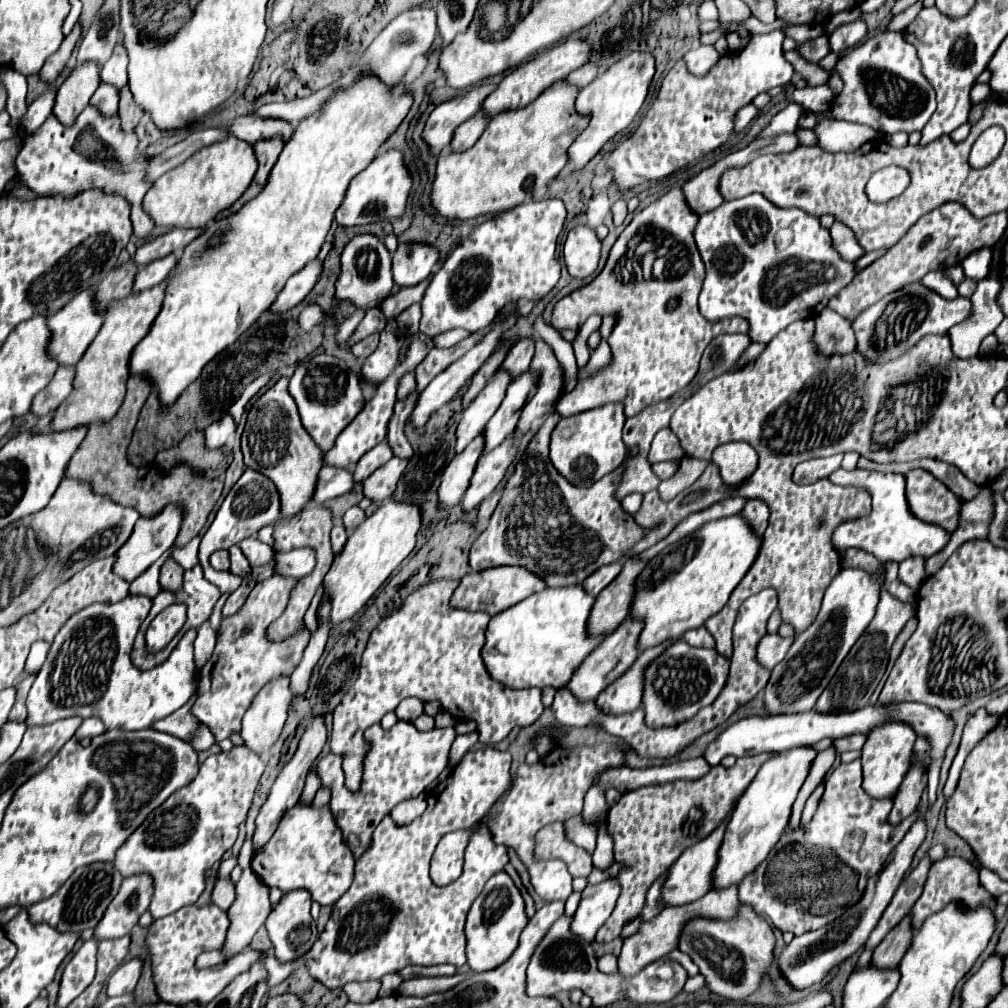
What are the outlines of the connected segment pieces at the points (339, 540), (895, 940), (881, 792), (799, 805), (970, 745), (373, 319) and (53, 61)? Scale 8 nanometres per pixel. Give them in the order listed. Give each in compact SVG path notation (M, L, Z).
M336 523L336 525L332 527L332 547L334 547L334 553L338 553L338 551L342 549L346 537L348 537L346 527L344 527L342 523Z
M904 917L874 949L872 961L874 965L882 965L882 969L892 969L900 963L906 949L912 943L912 929L910 929L910 917Z
M888 723L880 725L870 733L862 747L862 771L864 771L864 783L862 789L874 797L874 799L894 799L898 793L898 787L902 785L910 765L912 765L912 747L916 741L914 729L904 723Z
M832 747L816 755L816 759L814 759L814 763L812 763L812 767L810 767L810 773L808 773L808 777L806 777L806 781L804 781L800 793L798 793L796 803L794 803L788 831L794 829L794 827L798 827L798 823L800 823L800 813L802 813L802 809L804 809L806 799L808 799L808 797L812 795L812 791L824 781L826 773L830 771L830 767L832 767L832 763L834 763L834 757L836 757L836 751L834 751Z
M978 709L966 723L964 727L964 735L962 735L962 741L960 741L960 749L954 757L954 763L950 767L950 773L948 773L948 781L944 785L944 797L950 799L950 795L954 793L956 785L958 785L958 777L960 777L960 771L962 771L962 765L964 765L964 759L966 755L974 749L974 745L978 741L982 741L992 729L994 725L998 723L1000 715L992 715L992 713L986 713L986 709Z
M370 309L370 311L366 313L366 317L362 319L362 323L358 325L358 329L354 331L354 335L348 339L346 347L352 347L354 343L362 341L364 337L368 337L368 335L372 335L372 333L380 333L384 327L386 327L386 319L384 319L382 311L380 311L380 309Z
M76 21L72 33L64 37L58 53L54 53L54 55L46 61L46 65L40 69L40 79L42 79L42 81L56 81L56 77L62 73L62 69L66 67L66 61L70 59L74 47L76 47L76 43L78 43L78 39L80 39L80 33L82 33L82 25L80 25L80 21Z

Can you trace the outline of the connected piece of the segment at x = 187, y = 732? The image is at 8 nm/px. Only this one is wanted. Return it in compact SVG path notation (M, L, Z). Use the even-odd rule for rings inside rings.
M192 697L192 701L188 701L188 705L184 705L184 709L178 709L178 713L172 713L170 717L158 721L158 723L154 725L154 729L172 733L172 735L188 741L190 735L192 735L192 731L198 727L198 719L190 713L192 703L194 703L194 697Z

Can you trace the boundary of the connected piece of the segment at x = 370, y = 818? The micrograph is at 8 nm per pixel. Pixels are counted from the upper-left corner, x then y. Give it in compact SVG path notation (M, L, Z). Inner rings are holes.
M398 721L388 731L384 731L380 725L372 725L364 733L364 741L368 741L370 749L364 757L364 773L358 791L350 791L344 787L340 755L328 753L318 759L316 773L322 781L322 787L328 787L332 791L330 811L356 859L362 857L362 853L366 853L366 849L370 847L370 837L382 817L388 815L400 801L420 795L442 773L442 769L450 761L450 745L454 737L456 731L450 727L422 733L406 721Z

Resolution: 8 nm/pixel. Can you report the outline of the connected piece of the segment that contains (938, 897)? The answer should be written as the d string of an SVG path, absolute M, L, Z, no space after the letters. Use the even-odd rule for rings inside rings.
M952 855L952 857L946 857L942 861L932 863L932 867L928 871L928 879L924 883L924 891L910 911L914 933L922 927L926 917L930 917L936 911L942 911L942 907L946 907L948 903L954 903L954 901L958 901L962 905L970 905L970 909L976 909L978 905L990 905L992 909L996 907L994 897L980 885L978 869L970 861L966 861L964 857L958 857L958 855Z

